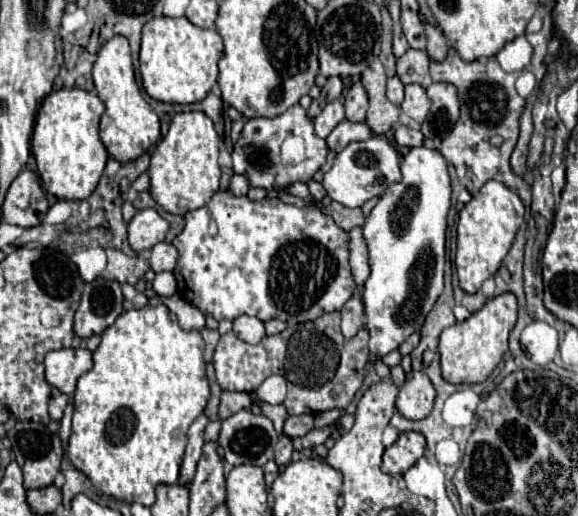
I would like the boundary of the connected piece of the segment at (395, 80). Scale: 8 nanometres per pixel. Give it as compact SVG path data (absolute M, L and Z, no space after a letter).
M391 77L389 81L387 81L387 97L389 97L389 101L393 103L393 105L401 105L401 101L403 101L403 89L405 89L405 85L399 81L399 77Z

